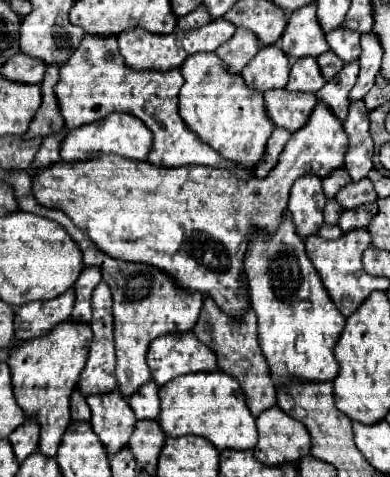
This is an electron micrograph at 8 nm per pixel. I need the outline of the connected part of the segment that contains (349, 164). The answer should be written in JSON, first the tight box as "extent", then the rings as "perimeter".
{"extent":[343,99,373,181],"perimeter":[[[363,99],[353,101],[349,107],[349,115],[343,123],[349,135],[349,151],[345,155],[345,169],[349,171],[353,181],[367,177],[373,169],[373,139],[369,135],[369,109]]]}

